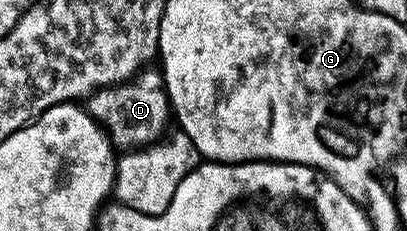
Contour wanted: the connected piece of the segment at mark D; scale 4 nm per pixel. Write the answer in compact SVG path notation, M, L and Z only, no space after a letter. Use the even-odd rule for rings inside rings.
M145 68L132 79L130 84L105 86L93 93L87 99L86 109L105 130L117 151L127 152L138 150L140 147L157 143L165 137L164 129L168 126L168 94L164 91L164 78L153 68Z

